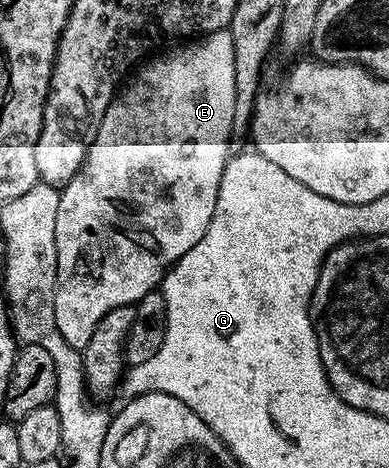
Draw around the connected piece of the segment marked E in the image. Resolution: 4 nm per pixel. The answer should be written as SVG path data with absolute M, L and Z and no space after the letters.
M230 29L214 30L211 34L184 41L171 49L175 48L176 50L171 50L168 54L161 55L160 58L152 57L146 64L140 65L138 67L138 70L140 69L139 75L135 79L132 77L116 93L97 128L97 136L91 147L88 148L81 168L75 173L73 180L69 180L69 184L59 190L60 203L56 224L57 278L54 315L57 318L57 327L66 343L80 352L89 344L89 336L93 336L95 326L101 320L101 316L105 316L105 312L113 312L113 308L121 308L122 306L135 306L149 291L156 289L162 283L164 276L167 275L168 269L175 265L176 260L181 256L185 256L185 252L189 252L189 248L193 248L193 244L197 244L205 236L205 228L209 228L209 220L213 220L213 208L217 204L217 192L221 184L221 176L229 157L227 138L232 137L231 121L233 120L235 89L233 88L233 40L231 39L231 31Z

